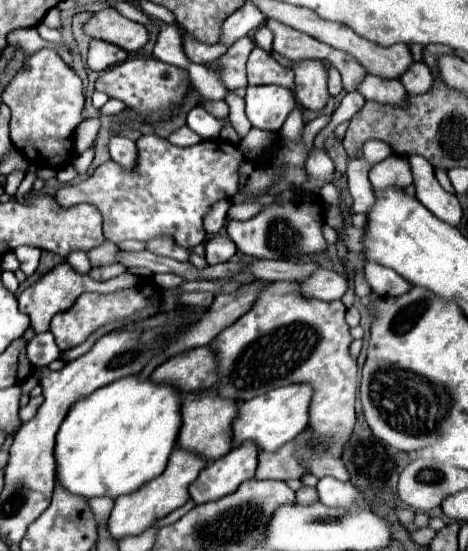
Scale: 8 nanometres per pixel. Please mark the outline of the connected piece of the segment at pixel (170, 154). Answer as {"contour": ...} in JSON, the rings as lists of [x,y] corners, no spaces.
{"contour":[[[157,136],[139,138],[137,148],[139,148],[137,170],[125,172],[119,164],[109,160],[100,165],[87,180],[75,186],[61,188],[57,192],[57,202],[61,206],[73,206],[81,202],[97,206],[103,216],[105,238],[111,242],[121,242],[129,238],[137,238],[145,242],[149,238],[169,234],[175,238],[179,246],[191,250],[193,246],[205,240],[203,216],[207,214],[209,206],[217,200],[231,198],[239,190],[239,180],[241,180],[239,166],[241,166],[243,154],[235,144],[223,142],[223,140],[205,140],[189,148],[179,148],[179,146],[171,146],[171,142],[165,142],[165,138],[157,138]]]}

